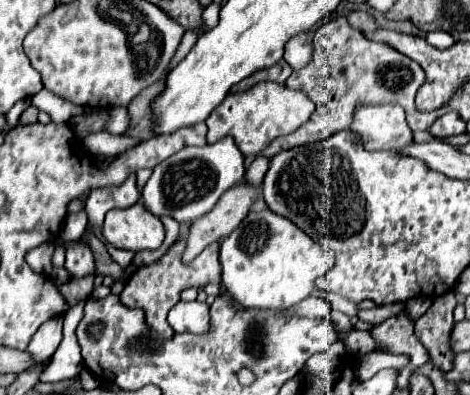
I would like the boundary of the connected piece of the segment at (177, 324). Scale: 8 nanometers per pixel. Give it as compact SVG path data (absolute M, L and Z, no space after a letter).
M179 300L169 310L169 324L175 332L205 332L209 328L209 306L205 302Z

